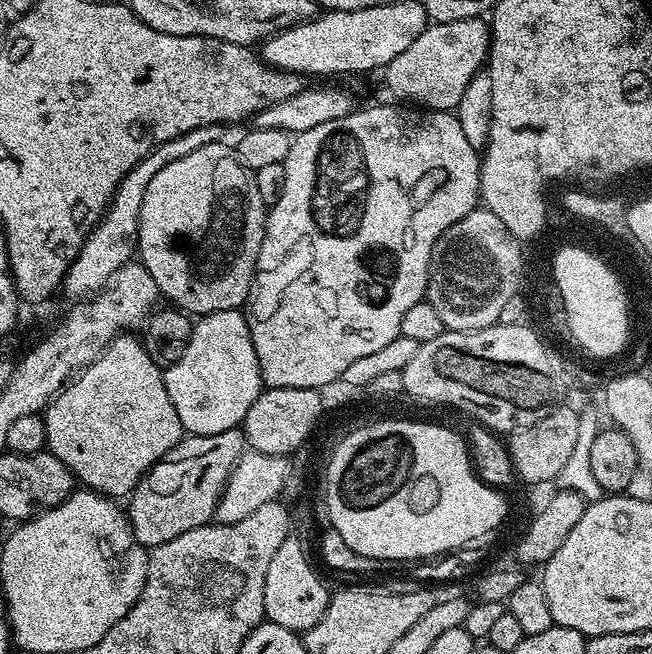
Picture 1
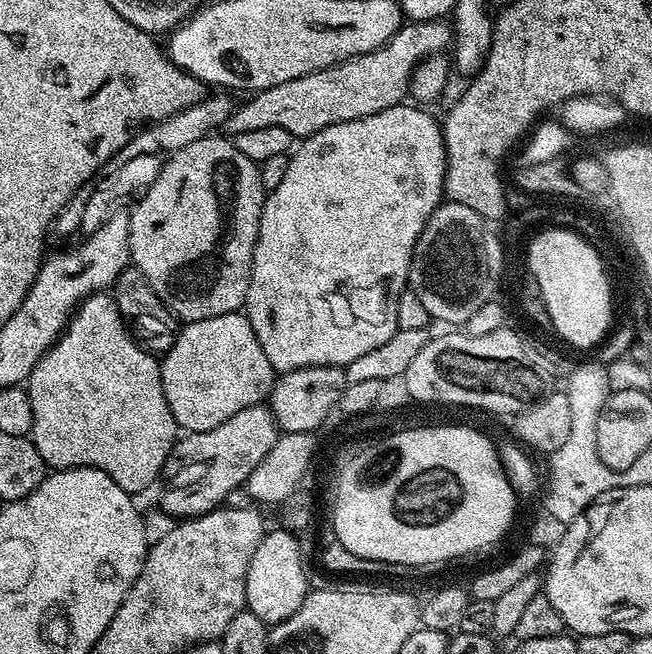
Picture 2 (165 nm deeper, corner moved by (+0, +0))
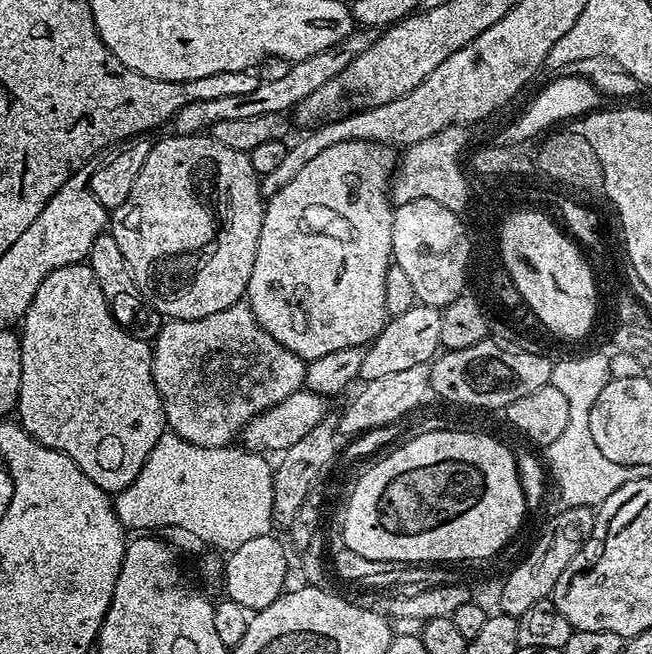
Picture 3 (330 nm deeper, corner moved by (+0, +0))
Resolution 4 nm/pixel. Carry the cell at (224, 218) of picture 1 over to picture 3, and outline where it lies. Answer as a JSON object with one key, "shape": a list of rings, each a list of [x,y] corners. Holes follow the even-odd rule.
{"shape":[[[171,134],[165,140],[160,140],[151,145],[146,154],[145,164],[141,167],[137,177],[134,178],[129,197],[122,202],[120,208],[115,209],[110,216],[110,234],[114,242],[122,250],[128,263],[134,282],[140,288],[140,295],[148,300],[161,312],[161,317],[170,320],[197,320],[210,318],[210,314],[218,314],[218,310],[226,310],[226,306],[234,306],[245,299],[250,282],[250,274],[254,274],[254,254],[258,254],[258,234],[262,234],[262,218],[266,198],[260,192],[261,177],[257,176],[252,165],[249,153],[230,150],[230,146],[222,146],[222,142],[213,140],[211,135],[197,134],[182,136]]]}

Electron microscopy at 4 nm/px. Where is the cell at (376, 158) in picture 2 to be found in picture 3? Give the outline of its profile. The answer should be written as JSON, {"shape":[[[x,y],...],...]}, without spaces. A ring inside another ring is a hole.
{"shape":[[[347,140],[346,142],[338,142],[334,146],[326,146],[326,150],[322,150],[322,154],[317,154],[316,157],[310,158],[310,162],[306,162],[306,166],[302,166],[302,170],[298,170],[298,174],[294,174],[294,178],[290,178],[290,182],[286,182],[286,186],[282,186],[274,195],[267,197],[264,205],[264,217],[262,218],[262,234],[258,234],[258,254],[254,254],[254,274],[250,274],[246,303],[252,308],[252,313],[258,318],[260,325],[263,326],[274,339],[278,342],[282,342],[282,346],[286,346],[286,350],[298,354],[306,362],[314,358],[322,358],[322,354],[334,354],[334,350],[346,350],[346,346],[358,346],[361,348],[371,344],[390,319],[388,311],[386,310],[386,270],[389,264],[393,263],[392,213],[394,211],[394,205],[390,195],[390,181],[394,175],[394,169],[397,167],[397,164],[398,152],[395,147],[386,144],[372,144],[369,140]]]}

